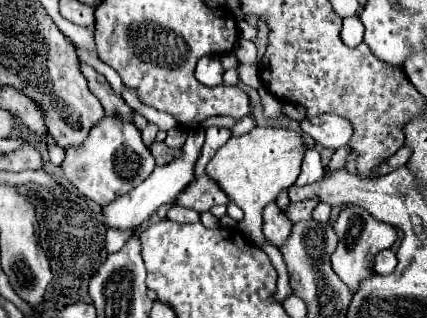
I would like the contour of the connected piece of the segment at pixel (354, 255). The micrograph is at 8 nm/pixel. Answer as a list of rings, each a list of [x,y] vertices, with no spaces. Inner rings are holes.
[[[361,206],[343,208],[343,212],[339,214],[333,228],[335,228],[335,232],[339,232],[339,246],[337,246],[335,254],[331,256],[331,266],[333,266],[335,274],[339,274],[339,278],[351,288],[351,292],[355,292],[359,288],[359,282],[373,274],[373,268],[371,268],[373,254],[377,254],[379,250],[391,248],[393,242],[397,240],[397,230],[391,224],[375,220]]]

